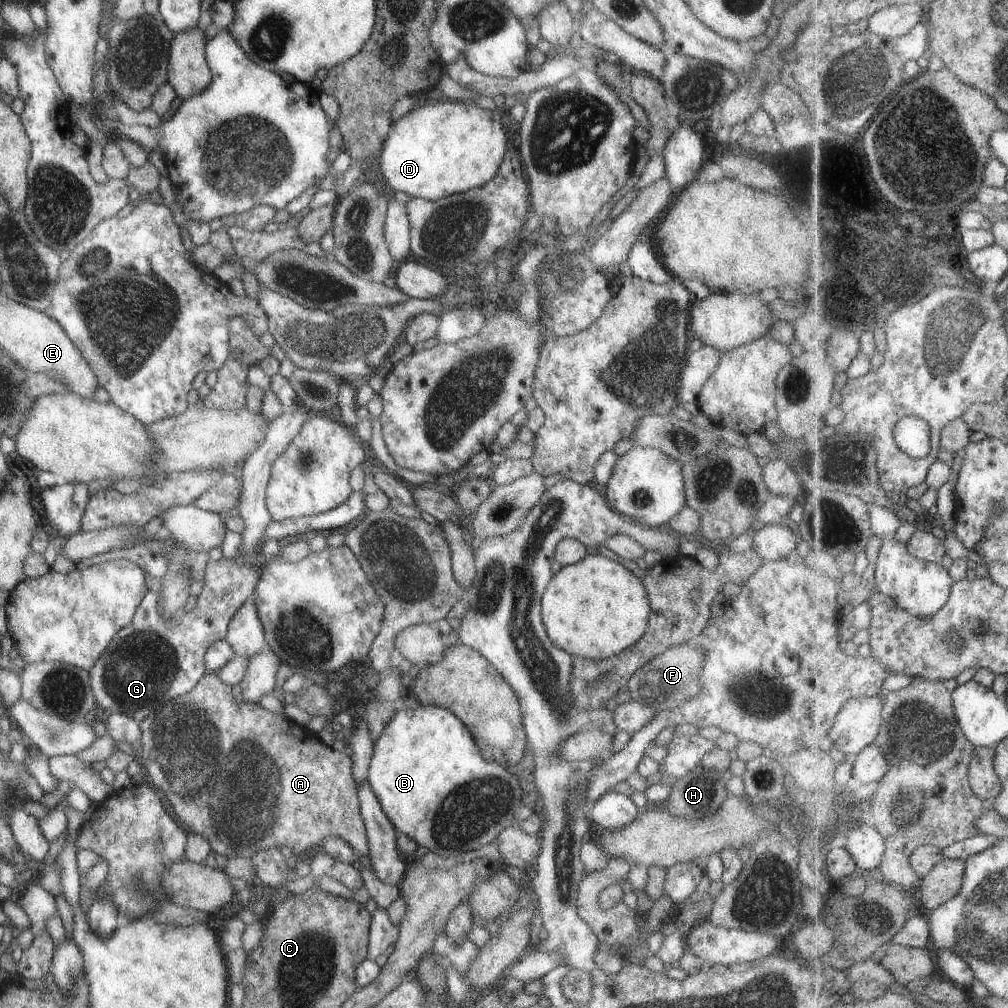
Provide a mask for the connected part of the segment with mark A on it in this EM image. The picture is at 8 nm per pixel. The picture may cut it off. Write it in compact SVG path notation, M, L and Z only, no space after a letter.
M205 673L187 692L161 703L159 708L149 711L140 722L139 738L136 743L141 754L141 768L145 768L145 780L151 782L165 812L174 821L187 829L187 832L202 836L210 846L211 852L226 857L250 857L254 852L265 849L279 849L286 846L298 856L303 856L321 846L321 842L328 836L338 836L344 840L359 855L368 852L366 843L366 832L362 818L360 817L358 800L356 797L356 784L352 777L352 762L349 754L338 752L323 744L313 731L305 726L296 724L278 713L269 712L260 706L260 703L236 702L231 697L231 687L223 684L216 673Z

